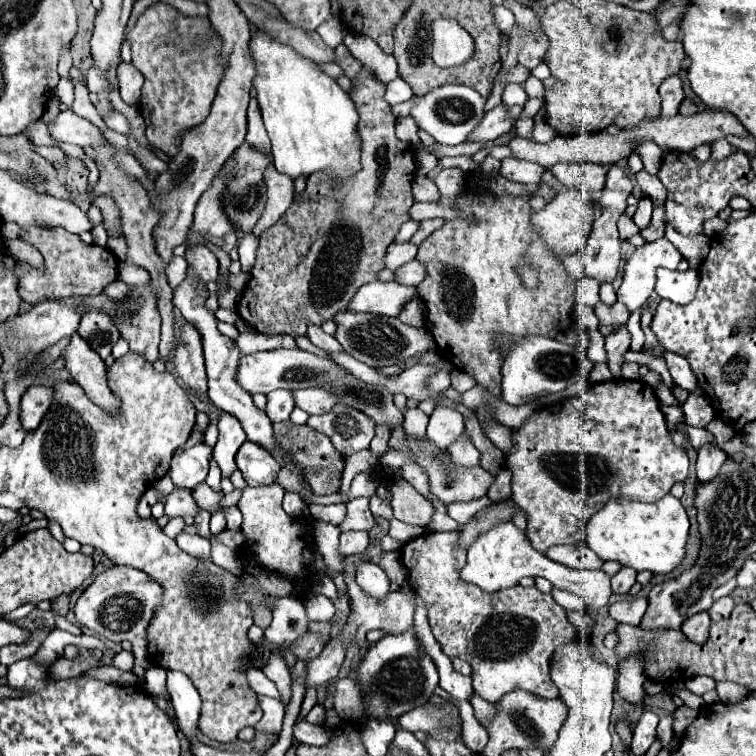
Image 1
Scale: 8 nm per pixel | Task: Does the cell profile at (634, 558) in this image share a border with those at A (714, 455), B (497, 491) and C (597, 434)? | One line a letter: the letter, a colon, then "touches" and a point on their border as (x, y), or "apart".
A: apart
B: apart
C: touches (619, 498)

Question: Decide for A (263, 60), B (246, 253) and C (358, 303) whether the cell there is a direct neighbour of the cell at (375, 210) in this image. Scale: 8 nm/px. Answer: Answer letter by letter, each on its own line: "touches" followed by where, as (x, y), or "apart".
A: touches (359, 151)
B: touches (255, 254)
C: touches (358, 290)

